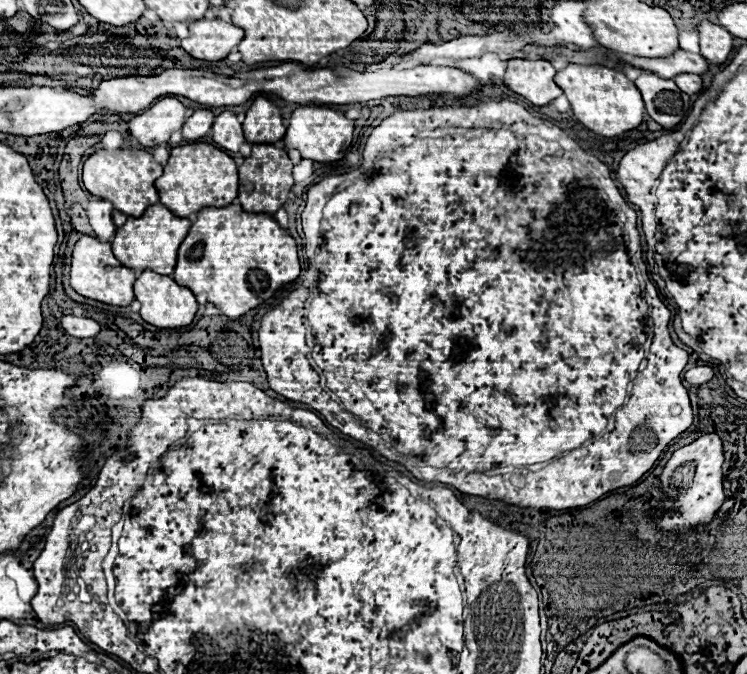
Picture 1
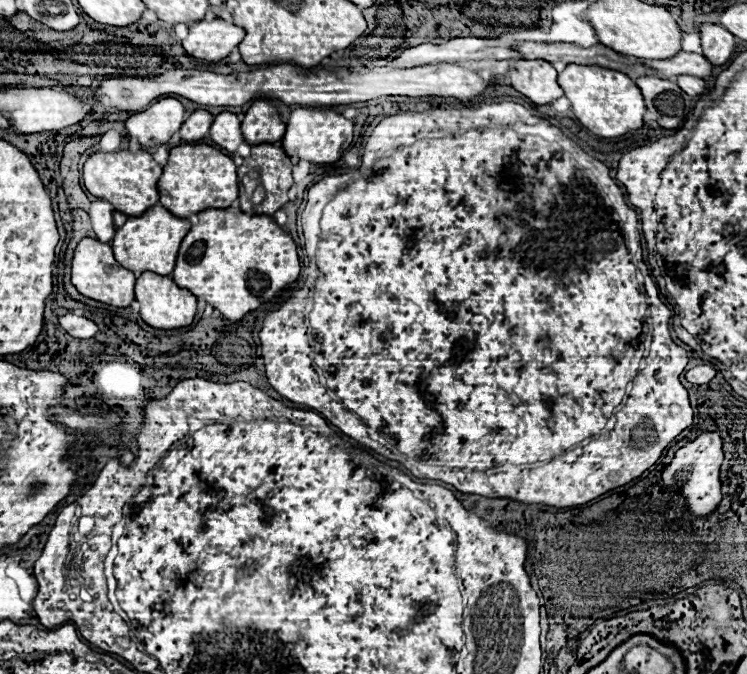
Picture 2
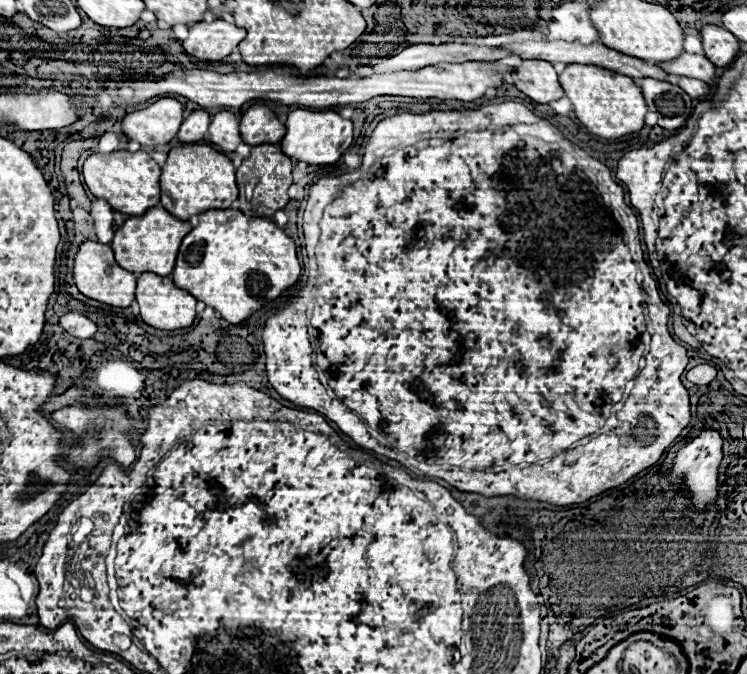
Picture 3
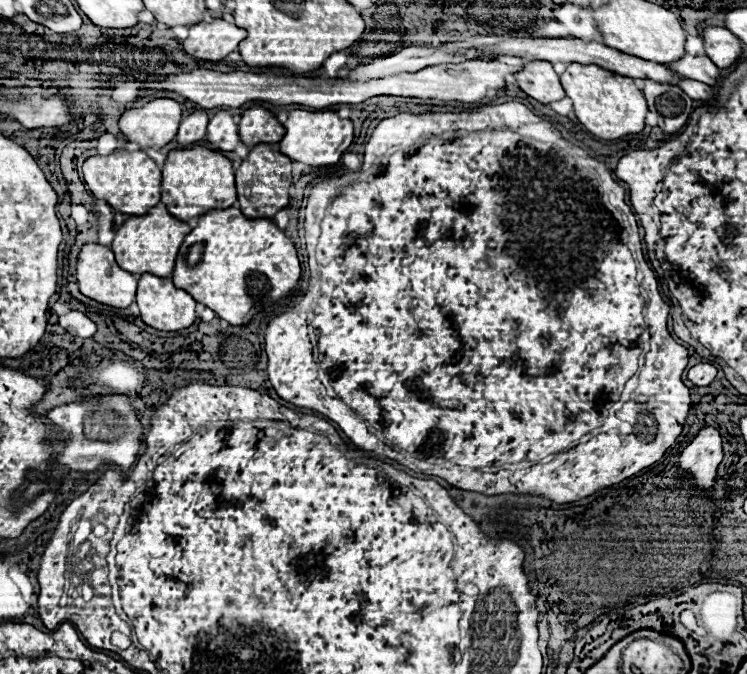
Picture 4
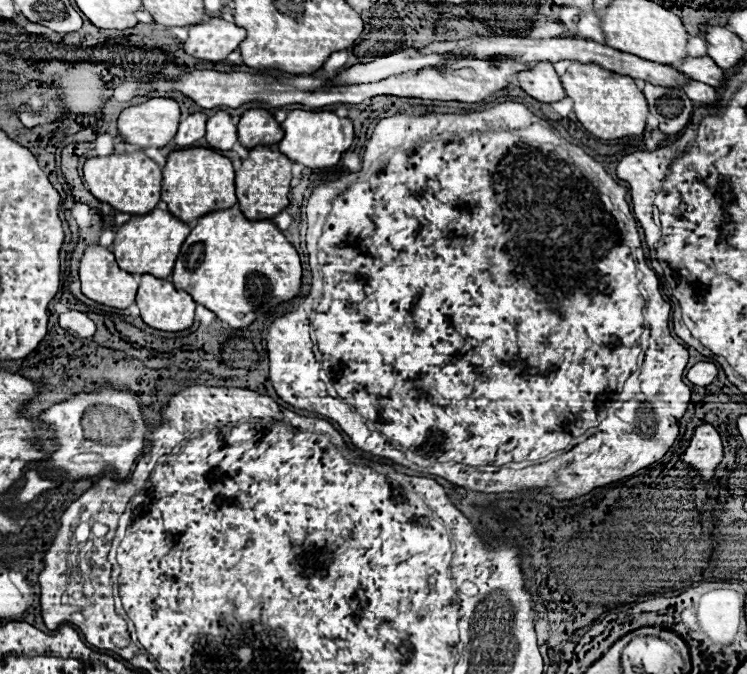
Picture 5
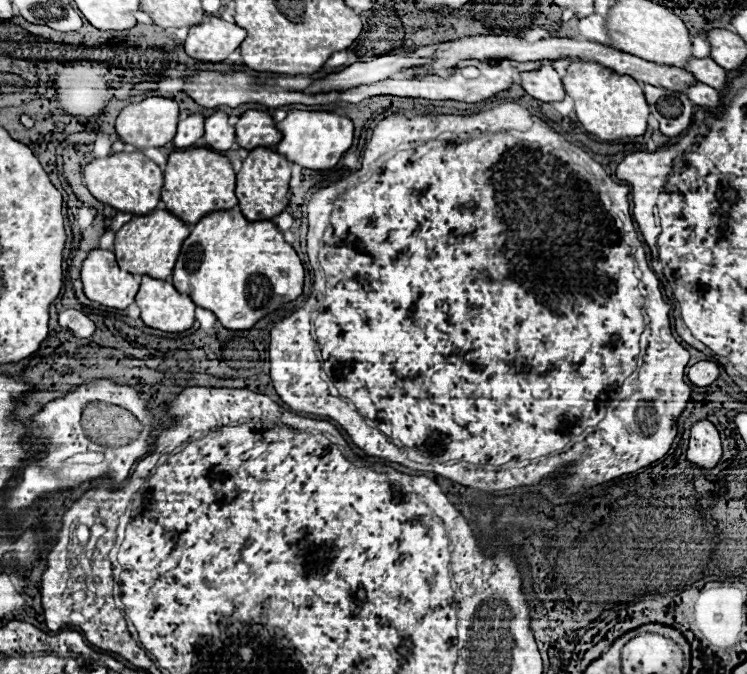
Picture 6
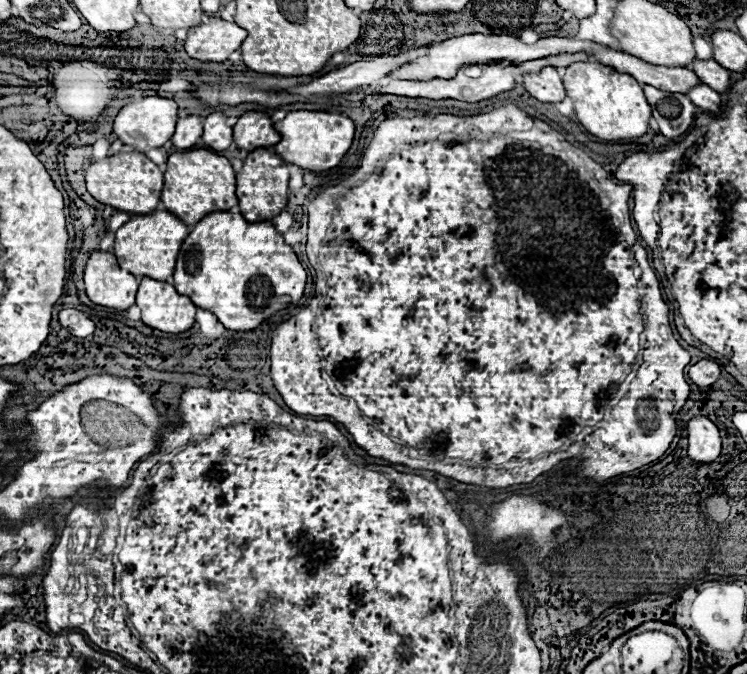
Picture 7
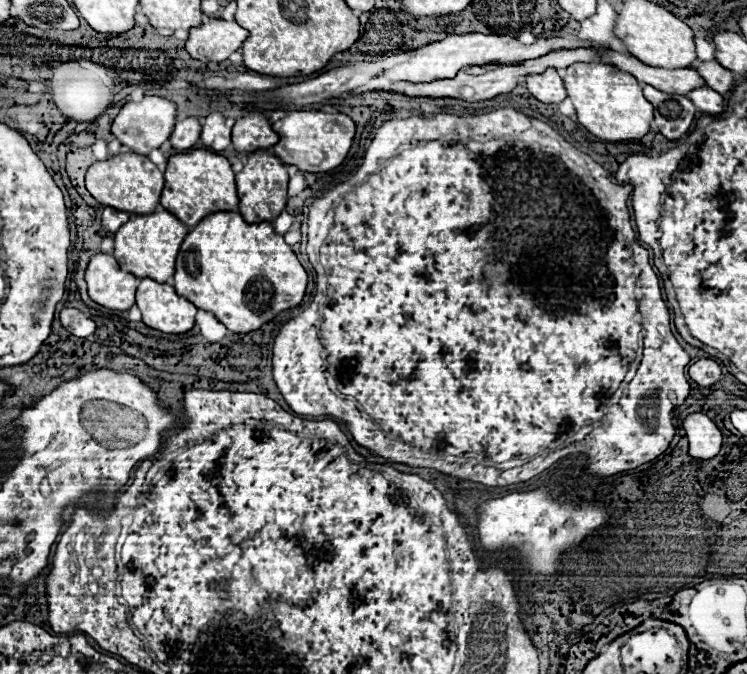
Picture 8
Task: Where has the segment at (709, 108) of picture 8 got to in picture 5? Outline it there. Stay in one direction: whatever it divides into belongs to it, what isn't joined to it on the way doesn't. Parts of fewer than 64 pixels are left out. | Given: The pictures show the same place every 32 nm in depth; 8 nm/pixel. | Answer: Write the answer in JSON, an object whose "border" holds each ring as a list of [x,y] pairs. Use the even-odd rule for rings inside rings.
{"border":[[[690,80],[684,86],[684,92],[688,94],[688,98],[692,98],[692,102],[704,104],[704,106],[714,106],[718,102],[718,90],[712,86],[706,86],[702,82],[694,82]]]}

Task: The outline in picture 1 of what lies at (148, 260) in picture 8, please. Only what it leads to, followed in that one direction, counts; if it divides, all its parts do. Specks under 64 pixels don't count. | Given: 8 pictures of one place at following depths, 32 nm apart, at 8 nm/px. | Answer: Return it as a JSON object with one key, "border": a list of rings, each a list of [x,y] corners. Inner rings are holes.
{"border":[[[154,204],[140,218],[130,216],[126,220],[126,224],[116,230],[116,236],[112,242],[114,256],[118,258],[118,262],[122,266],[126,266],[130,270],[138,270],[138,272],[152,270],[162,276],[168,276],[174,272],[178,246],[182,244],[182,238],[186,238],[190,226],[192,226],[192,222],[188,218],[178,218],[162,204]]]}

